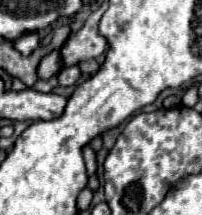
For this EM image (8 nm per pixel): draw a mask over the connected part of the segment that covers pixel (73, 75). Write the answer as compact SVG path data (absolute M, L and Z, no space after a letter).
M73 65L73 67L69 67L69 69L63 69L63 71L59 71L59 75L57 75L57 81L59 81L61 87L71 87L71 85L75 85L79 79L81 79L81 71L79 71L77 65Z

